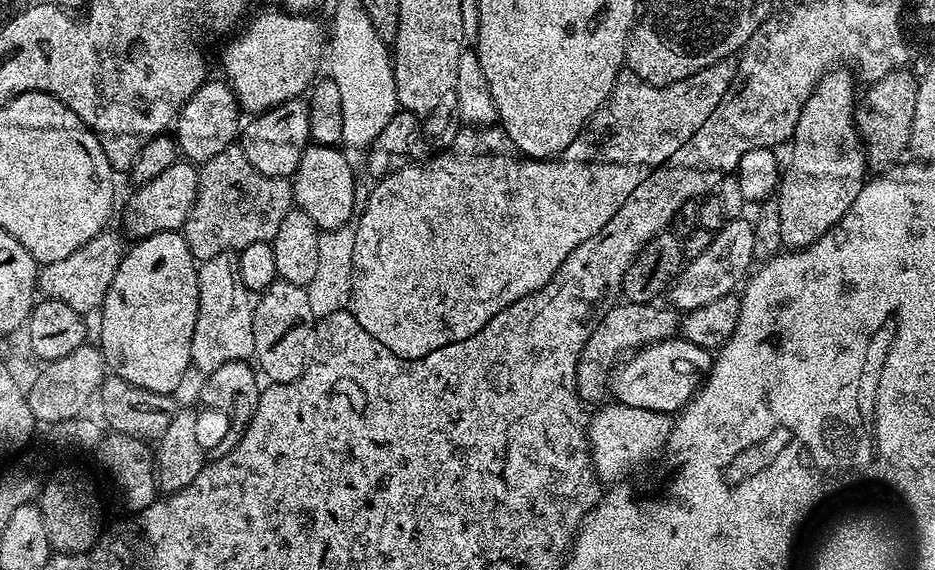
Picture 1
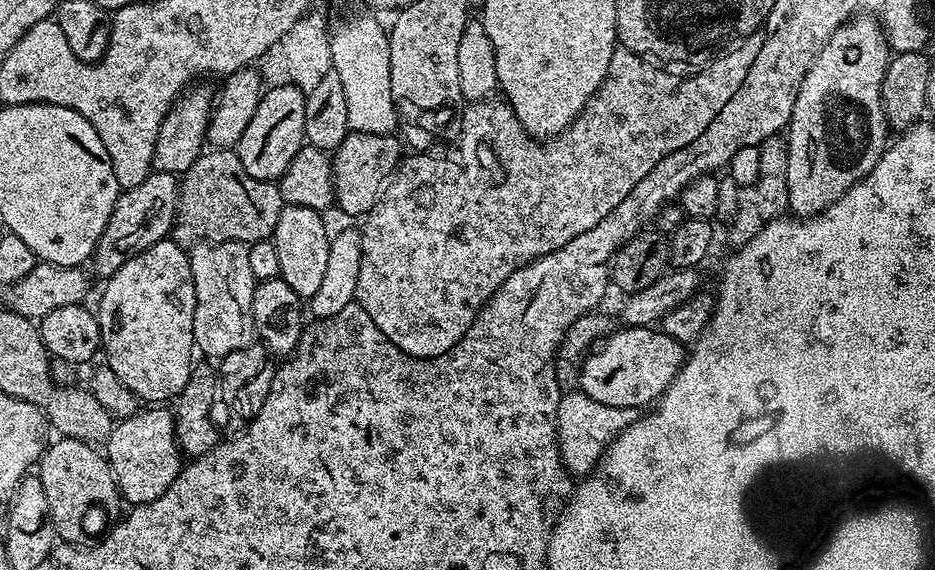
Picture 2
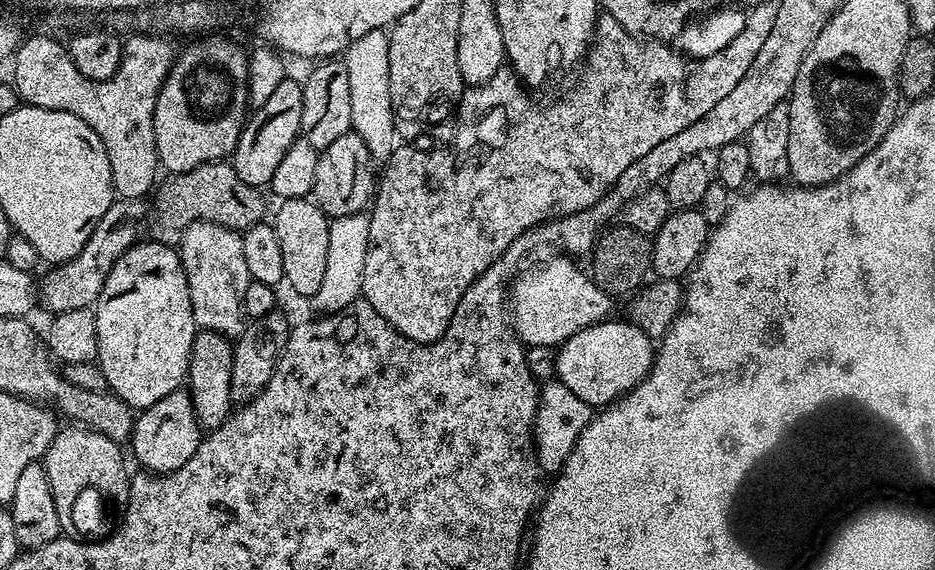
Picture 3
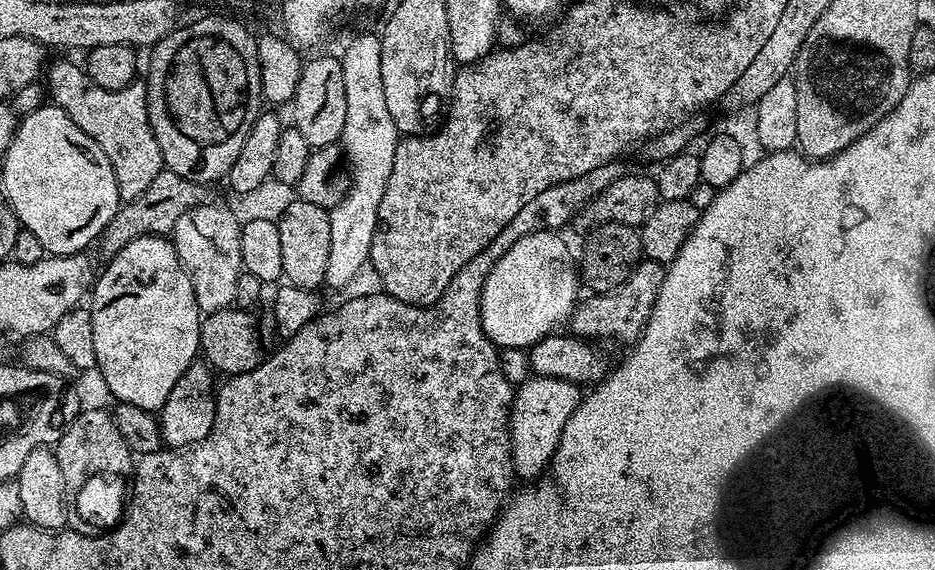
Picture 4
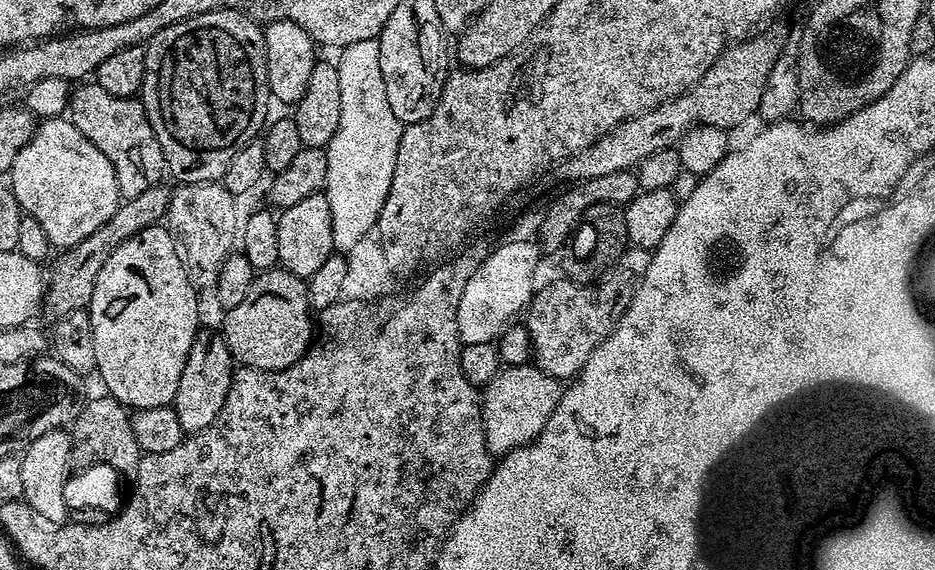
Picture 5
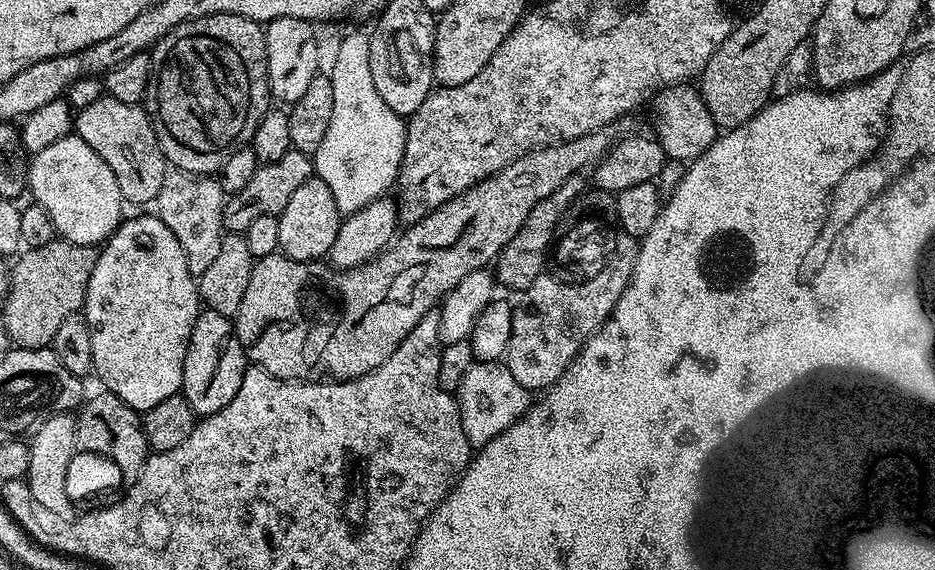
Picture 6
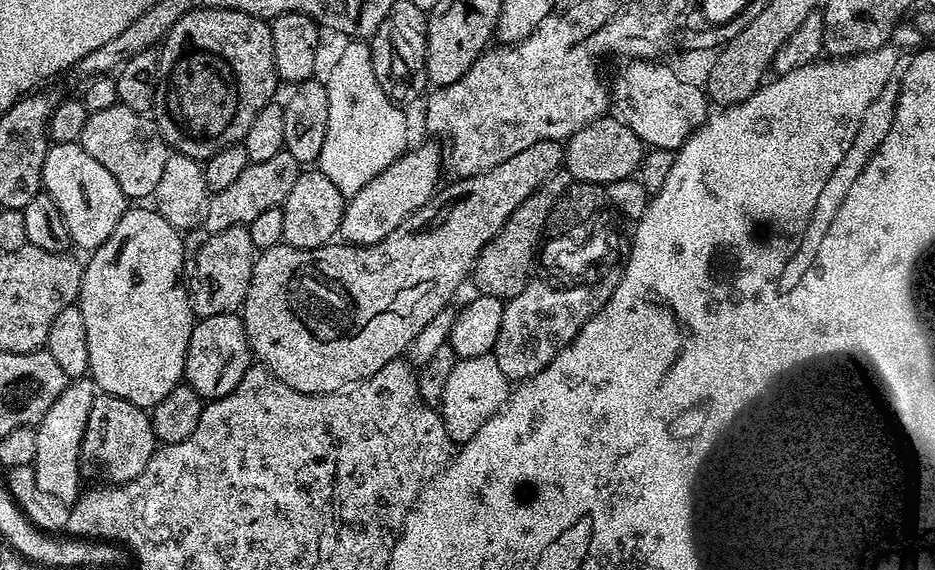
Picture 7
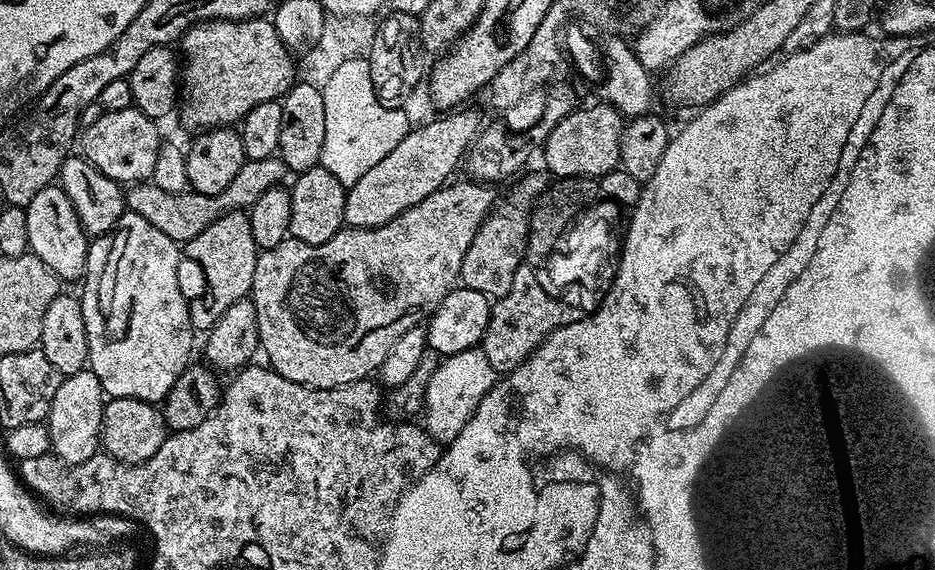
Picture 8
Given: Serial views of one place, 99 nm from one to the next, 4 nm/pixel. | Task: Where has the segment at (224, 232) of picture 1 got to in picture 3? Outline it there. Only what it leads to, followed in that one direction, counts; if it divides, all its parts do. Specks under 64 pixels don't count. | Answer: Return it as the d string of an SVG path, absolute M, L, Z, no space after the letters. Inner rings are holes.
M211 160L208 164L198 166L189 172L178 172L167 177L168 181L161 183L155 189L154 197L156 201L150 204L150 232L151 239L157 244L167 244L169 246L179 245L182 234L194 222L214 222L218 226L243 230L261 223L264 216L264 192L261 189L250 186L238 178L238 174L233 170L231 163L224 160Z

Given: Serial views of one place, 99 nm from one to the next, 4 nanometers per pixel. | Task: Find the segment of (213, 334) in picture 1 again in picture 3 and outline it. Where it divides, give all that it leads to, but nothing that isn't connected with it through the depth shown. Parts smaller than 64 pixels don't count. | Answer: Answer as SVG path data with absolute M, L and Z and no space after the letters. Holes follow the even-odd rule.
M194 222L182 234L178 245L180 261L186 274L186 282L190 286L190 298L194 310L194 322L197 329L205 332L217 332L229 338L236 338L246 328L244 299L246 286L251 282L246 270L246 257L242 254L242 235L235 228L218 226L214 222Z

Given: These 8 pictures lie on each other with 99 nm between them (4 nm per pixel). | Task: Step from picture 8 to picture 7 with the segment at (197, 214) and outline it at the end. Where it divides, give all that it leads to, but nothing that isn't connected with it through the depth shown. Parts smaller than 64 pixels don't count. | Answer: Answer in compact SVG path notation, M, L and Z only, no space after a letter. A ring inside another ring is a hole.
M286 151L274 154L274 158L266 162L248 164L246 170L242 170L242 174L238 174L238 178L230 182L230 186L226 186L226 190L209 195L202 213L202 228L204 224L205 233L221 232L239 224L247 226L265 210L281 207L286 194L290 194L294 187L294 182L298 182L301 171L302 165Z

